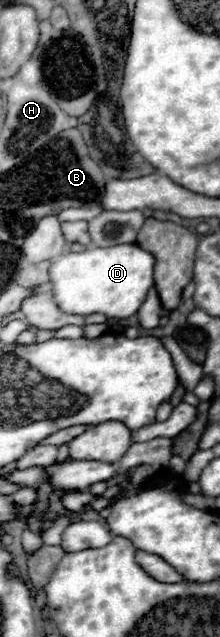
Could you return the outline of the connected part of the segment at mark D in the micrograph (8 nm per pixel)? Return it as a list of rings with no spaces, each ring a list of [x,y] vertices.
[[[116,245],[116,247],[106,247],[106,249],[90,247],[80,253],[72,253],[72,251],[64,253],[50,263],[48,275],[50,275],[54,301],[64,313],[76,313],[76,315],[102,313],[108,319],[126,319],[126,317],[134,315],[140,309],[140,305],[144,303],[148,289],[154,285],[152,255],[148,255],[148,251],[144,251],[136,245]]]

